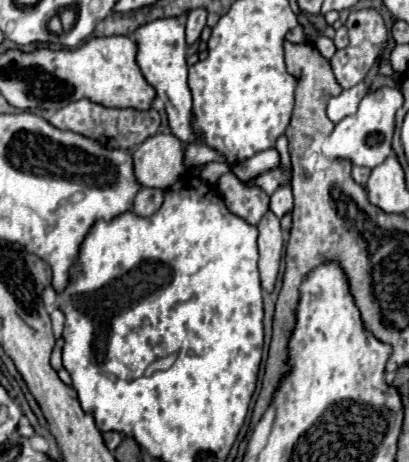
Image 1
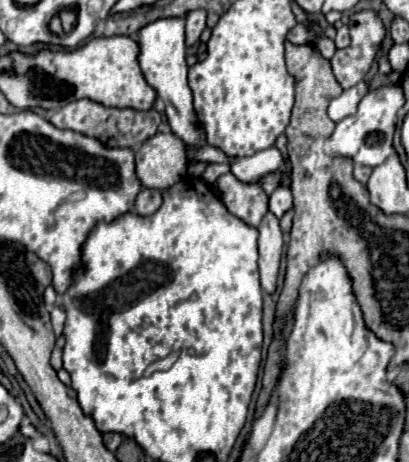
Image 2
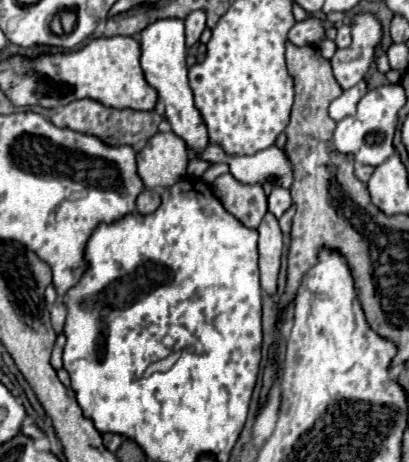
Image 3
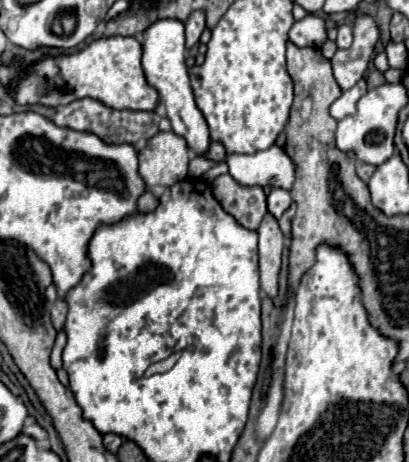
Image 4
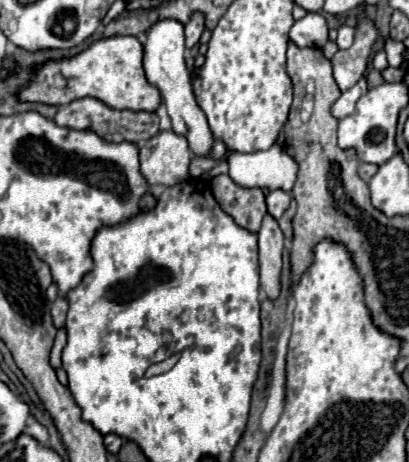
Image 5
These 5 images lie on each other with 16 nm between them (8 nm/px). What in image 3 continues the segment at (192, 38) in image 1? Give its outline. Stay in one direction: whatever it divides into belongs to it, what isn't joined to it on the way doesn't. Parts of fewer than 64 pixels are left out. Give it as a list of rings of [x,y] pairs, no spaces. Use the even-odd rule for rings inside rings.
[[[196,10],[186,18],[186,46],[188,48],[192,48],[200,40],[200,34],[204,28],[206,28],[206,14],[202,10]]]

